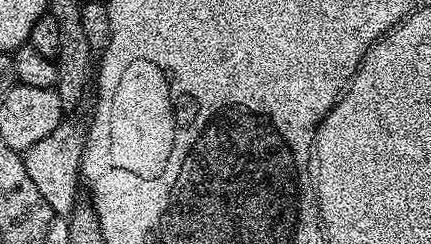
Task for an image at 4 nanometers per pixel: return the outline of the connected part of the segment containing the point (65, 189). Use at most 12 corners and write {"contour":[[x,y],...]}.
{"contour":[[67,118],[21,154],[56,217],[70,217],[86,133]]}

